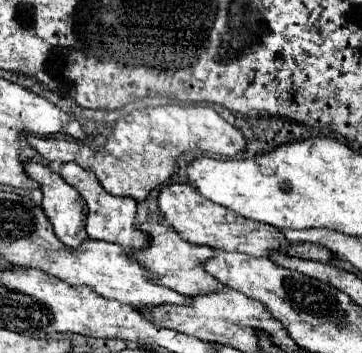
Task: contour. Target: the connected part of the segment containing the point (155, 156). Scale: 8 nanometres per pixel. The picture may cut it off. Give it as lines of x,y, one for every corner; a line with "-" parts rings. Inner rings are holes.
157,106
137,108
117,120
111,136
99,148
83,146
75,140
55,140
27,136
27,142
49,162
75,162
97,174
103,188
113,196
129,196
137,202
147,200
149,192
167,182
175,172
175,162
185,152
207,152
233,158
245,152
245,138
239,128
223,120
211,106

